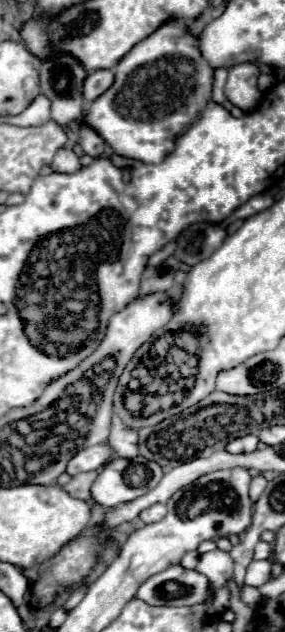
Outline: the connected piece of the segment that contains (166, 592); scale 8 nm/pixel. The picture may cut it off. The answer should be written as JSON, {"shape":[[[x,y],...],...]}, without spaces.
{"shape":[[[171,566],[137,590],[137,598],[151,606],[193,606],[207,596],[207,578],[183,566]]]}

